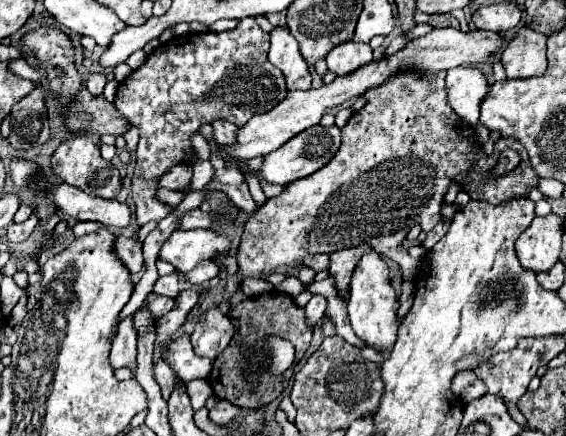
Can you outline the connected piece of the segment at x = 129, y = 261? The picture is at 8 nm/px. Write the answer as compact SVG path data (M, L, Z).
M117 236L115 242L113 242L113 252L117 254L117 258L125 264L125 268L127 268L131 274L141 272L141 268L143 268L141 242L133 242L131 238Z

